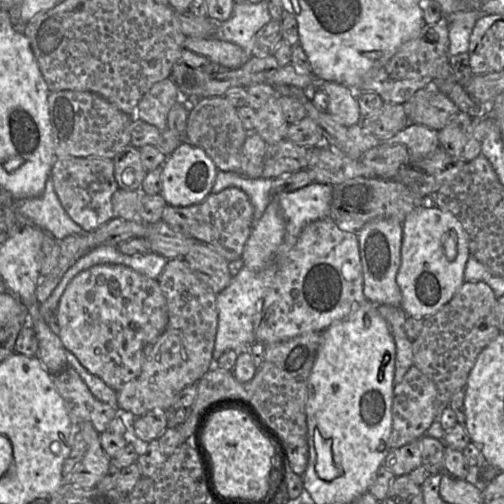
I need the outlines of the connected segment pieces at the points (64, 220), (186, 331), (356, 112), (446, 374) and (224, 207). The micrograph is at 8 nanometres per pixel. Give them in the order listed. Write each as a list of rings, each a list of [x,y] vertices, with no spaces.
[[[52,174],[47,178],[42,195],[34,198],[15,199],[12,207],[19,215],[20,223],[32,223],[58,241],[85,232],[65,212],[55,192]]]
[[[182,258],[169,259],[157,281],[166,299],[168,323],[156,341],[144,348],[140,374],[116,392],[118,409],[128,419],[142,416],[155,408],[171,409],[178,393],[184,387],[196,384],[213,366],[213,350],[218,326],[217,294],[195,276]]]
[[[320,82],[318,86],[328,95],[327,111],[337,122],[347,127],[361,123],[358,93],[335,82]]]
[[[464,282],[461,289],[441,310],[423,319],[423,328],[413,341],[413,365],[428,376],[436,386],[435,420],[439,420],[439,422],[440,416],[449,406],[452,396],[459,390],[465,389],[469,374],[480,353],[501,333],[494,316],[494,306],[497,300],[493,290],[486,283]]]
[[[227,187],[209,194],[203,201],[190,206],[166,205],[162,221],[173,230],[215,249],[228,262],[241,258],[254,225],[253,206],[248,195],[237,187]]]

